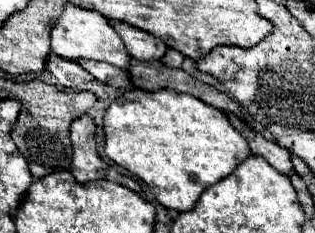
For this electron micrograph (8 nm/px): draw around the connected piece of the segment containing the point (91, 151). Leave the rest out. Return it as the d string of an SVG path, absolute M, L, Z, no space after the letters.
M88 115L78 117L70 127L70 139L74 147L72 175L76 177L78 183L112 177L112 167L98 155L94 135L96 135L96 125Z

